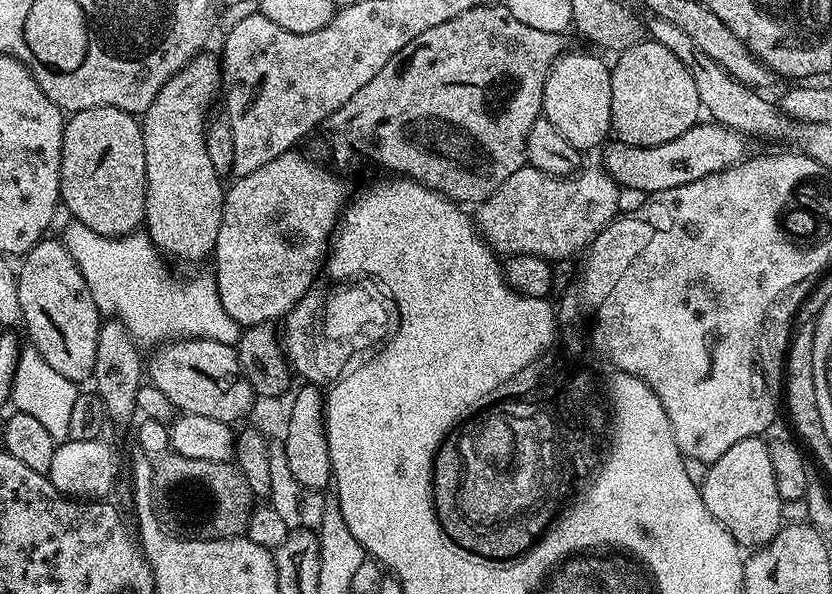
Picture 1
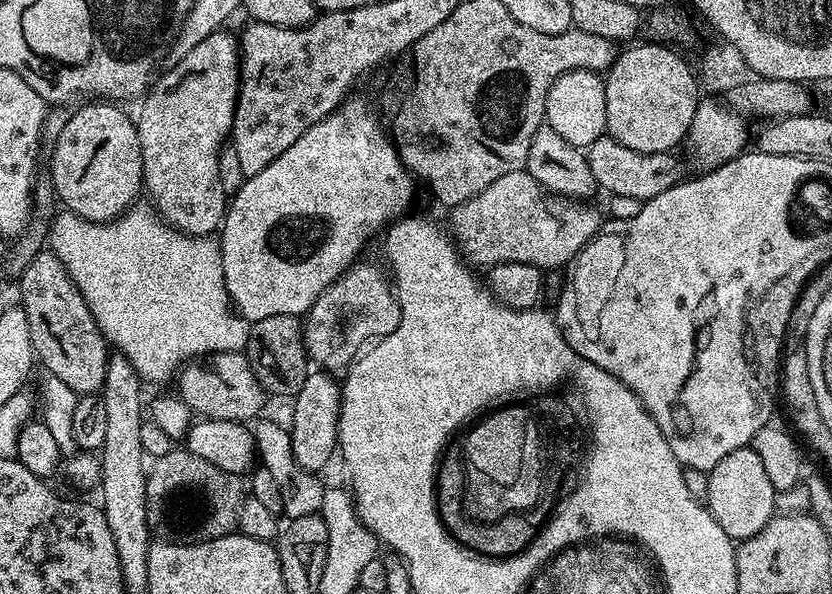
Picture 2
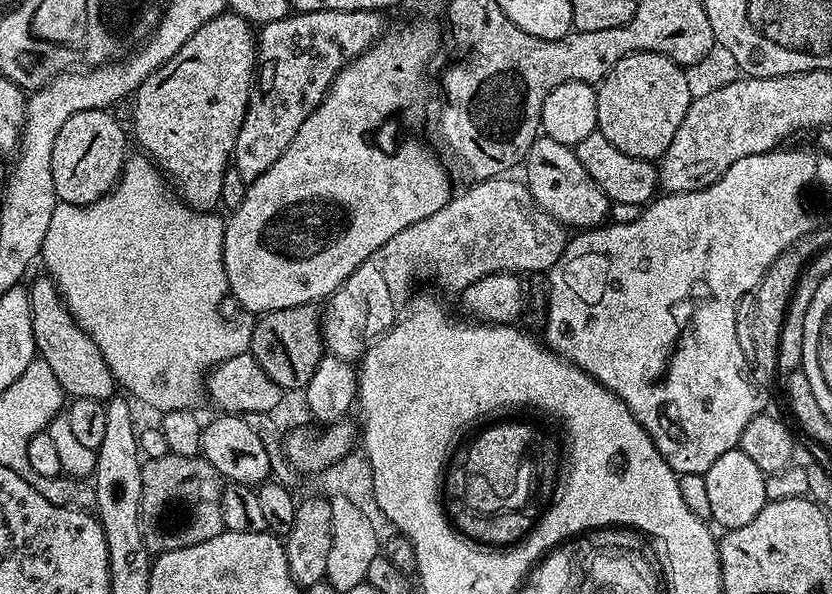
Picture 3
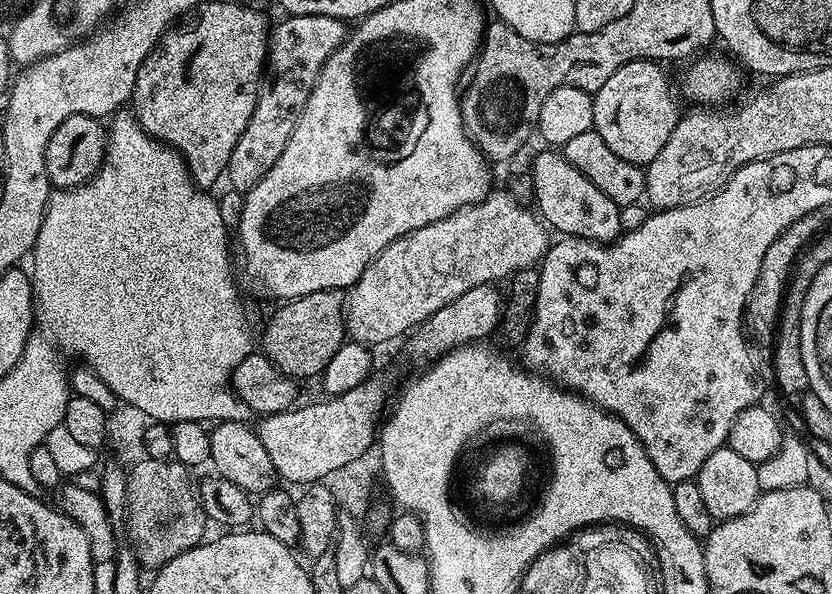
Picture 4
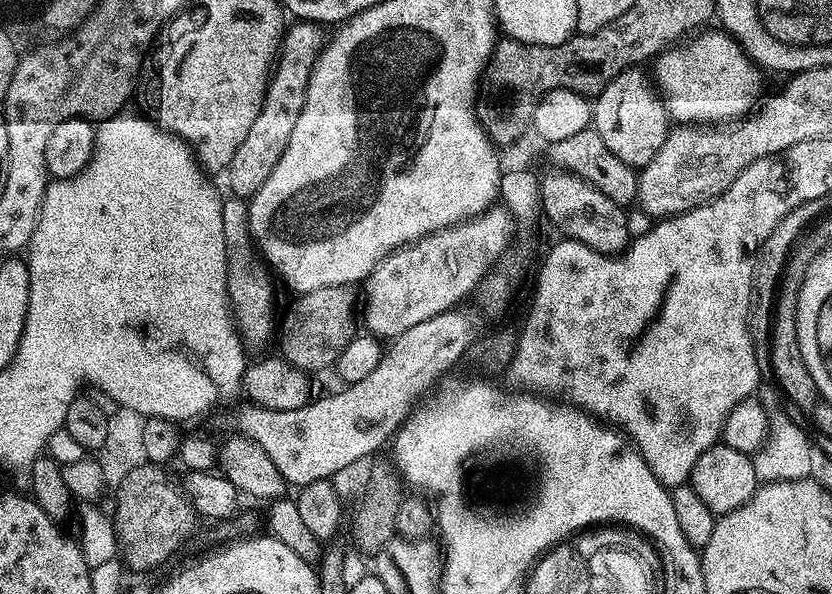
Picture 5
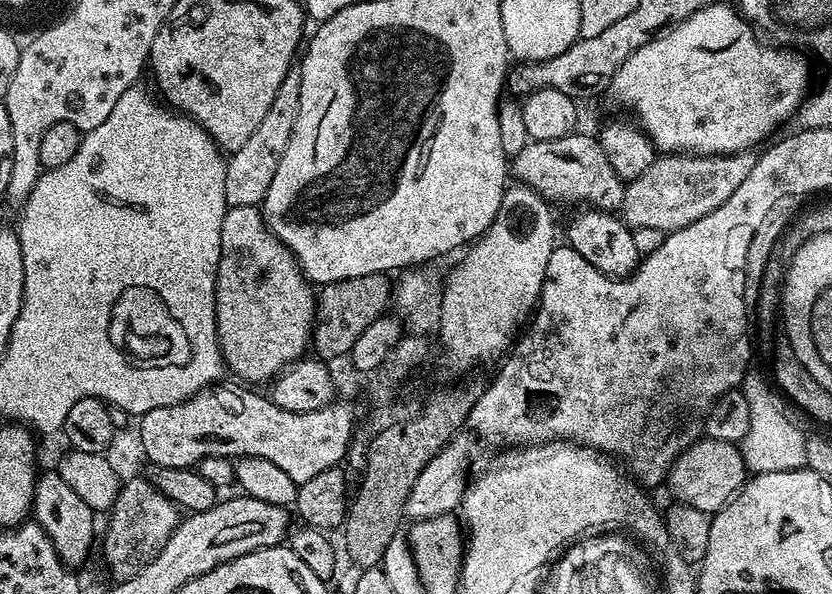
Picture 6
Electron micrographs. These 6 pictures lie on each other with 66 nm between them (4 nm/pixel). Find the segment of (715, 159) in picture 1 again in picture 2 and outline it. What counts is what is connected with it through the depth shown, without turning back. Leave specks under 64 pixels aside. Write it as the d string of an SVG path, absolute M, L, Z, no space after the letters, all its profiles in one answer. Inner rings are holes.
M607 134L597 138L586 150L586 155L597 189L608 196L646 201L670 190L686 176L685 161L680 161L675 151L642 154L638 150L630 150L630 146L622 146L622 142Z

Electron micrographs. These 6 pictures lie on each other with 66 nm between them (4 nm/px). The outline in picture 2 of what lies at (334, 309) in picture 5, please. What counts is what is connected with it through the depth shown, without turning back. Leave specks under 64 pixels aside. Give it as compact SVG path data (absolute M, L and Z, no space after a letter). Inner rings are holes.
M275 316L274 318L262 318L252 324L248 335L248 341L243 351L250 362L250 370L254 370L254 378L258 378L260 387L269 397L288 396L295 397L298 390L302 390L302 382L306 382L310 371L310 357L305 348L304 329L301 321L295 316Z

